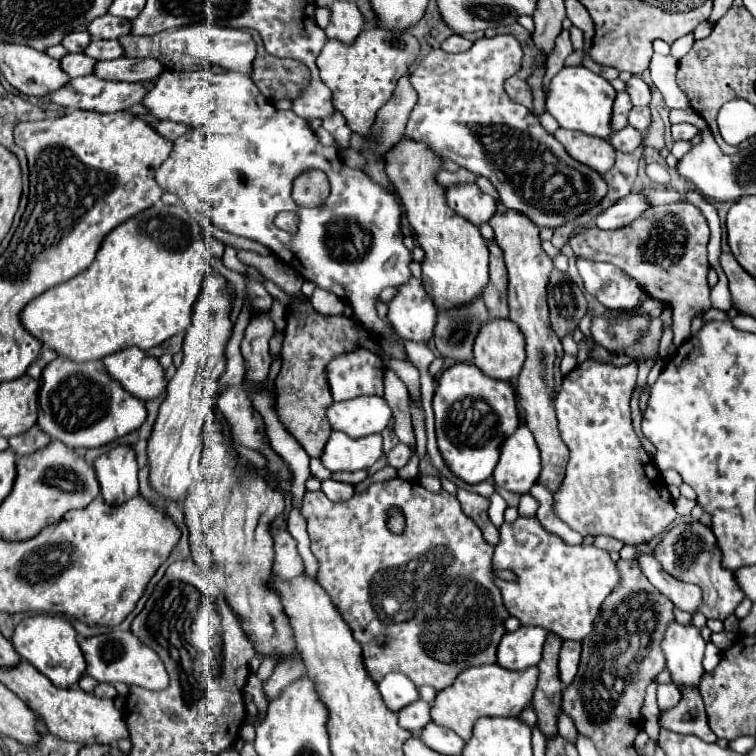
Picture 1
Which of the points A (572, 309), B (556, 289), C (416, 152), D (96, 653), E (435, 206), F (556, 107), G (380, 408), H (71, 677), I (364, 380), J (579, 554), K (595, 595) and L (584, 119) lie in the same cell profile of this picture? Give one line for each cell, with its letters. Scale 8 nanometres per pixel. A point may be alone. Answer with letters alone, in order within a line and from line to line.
A B
C E
D
F L
G
H
I
J K

